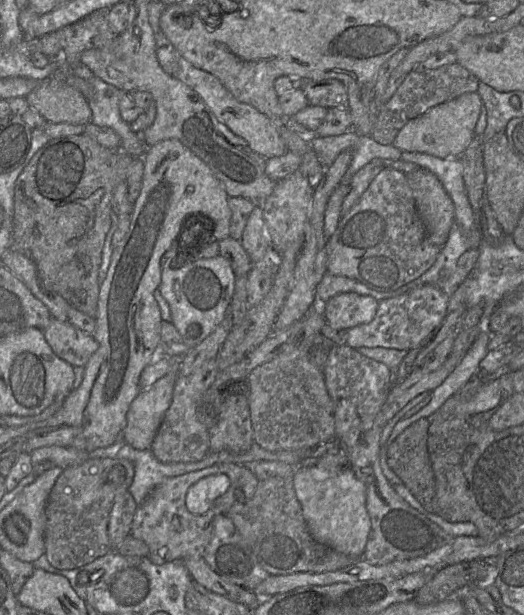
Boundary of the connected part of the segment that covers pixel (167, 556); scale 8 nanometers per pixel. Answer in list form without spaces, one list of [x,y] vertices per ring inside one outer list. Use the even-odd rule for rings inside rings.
[[[216,463],[197,471],[170,477],[156,486],[146,499],[137,507],[131,525],[130,535],[145,542],[149,548],[148,558],[160,565],[188,557],[203,557],[205,548],[213,532],[213,520],[218,514],[226,514],[235,500],[235,489],[243,473],[243,465],[234,463]],[[225,474],[230,480],[227,491],[218,497],[205,514],[195,515],[186,507],[186,494],[191,485],[200,479]]]

